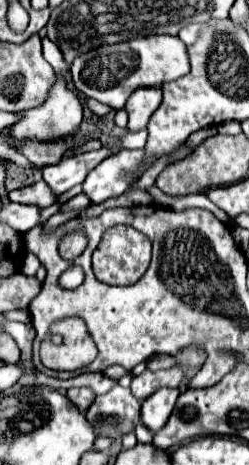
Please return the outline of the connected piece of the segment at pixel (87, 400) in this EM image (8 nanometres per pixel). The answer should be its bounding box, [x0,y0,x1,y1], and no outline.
[67,387,95,411]

